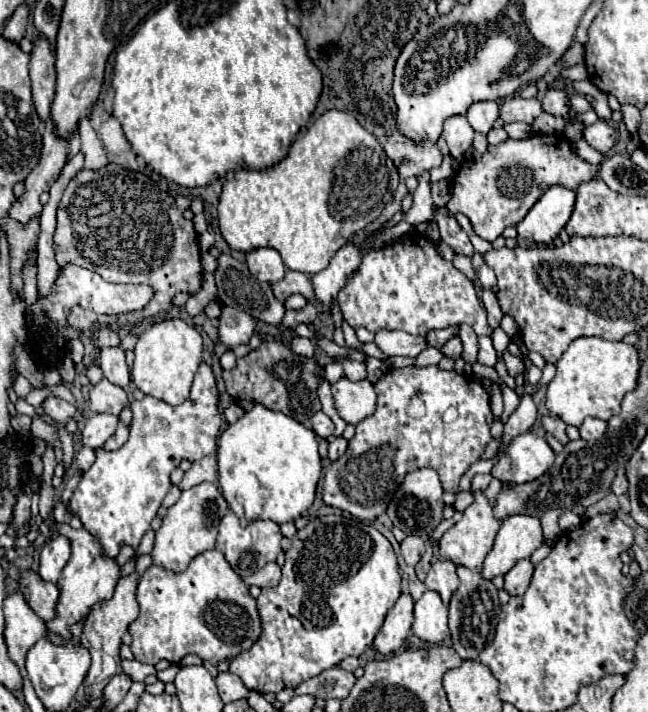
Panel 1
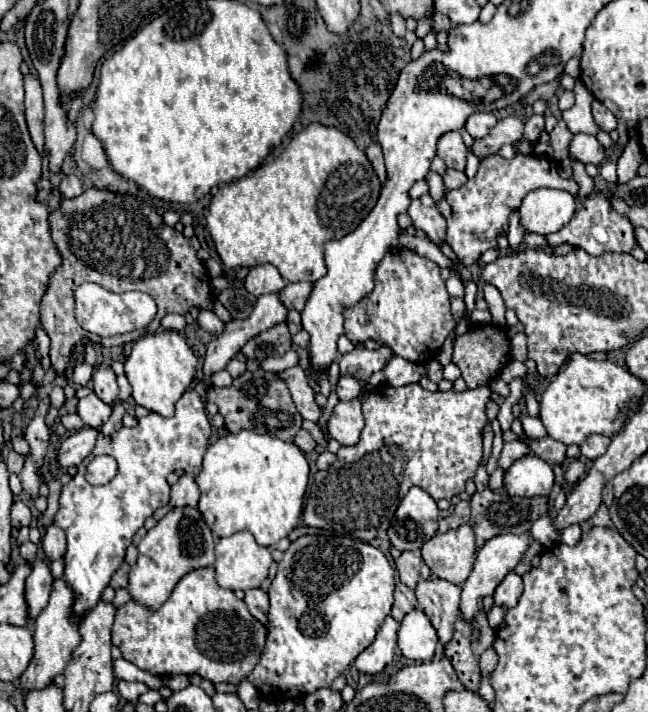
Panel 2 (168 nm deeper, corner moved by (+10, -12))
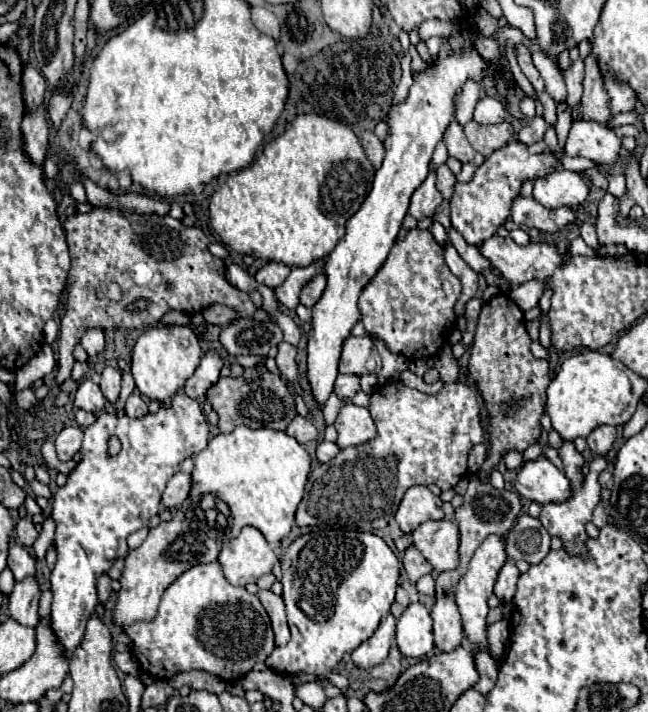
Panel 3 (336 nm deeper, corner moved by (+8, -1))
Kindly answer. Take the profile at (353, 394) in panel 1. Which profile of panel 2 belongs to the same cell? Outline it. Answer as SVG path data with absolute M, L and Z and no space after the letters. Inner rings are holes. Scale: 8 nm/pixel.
M360 400L338 402L332 418L328 422L330 438L338 440L340 446L354 446L360 440L360 432L364 428L364 416L360 410Z

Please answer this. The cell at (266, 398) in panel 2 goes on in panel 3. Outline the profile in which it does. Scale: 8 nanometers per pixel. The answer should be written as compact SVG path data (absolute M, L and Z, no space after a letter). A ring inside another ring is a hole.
M254 367L244 369L244 375L240 377L220 377L208 391L206 397L210 399L214 411L220 417L220 431L230 433L238 425L248 425L252 429L268 427L268 429L280 429L284 431L290 421L298 415L294 397L288 391L286 381L278 373L270 373L268 369Z

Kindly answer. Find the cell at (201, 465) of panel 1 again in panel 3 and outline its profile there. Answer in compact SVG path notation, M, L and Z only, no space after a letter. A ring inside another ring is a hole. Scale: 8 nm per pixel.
M176 473L176 475L172 475L172 479L166 485L166 491L162 495L162 503L168 509L176 509L188 499L190 489L192 489L192 477L188 473Z

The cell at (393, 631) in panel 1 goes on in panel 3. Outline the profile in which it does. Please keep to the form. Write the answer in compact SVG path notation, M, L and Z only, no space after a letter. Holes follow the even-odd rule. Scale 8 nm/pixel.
M390 613L382 619L376 633L352 651L354 665L362 667L362 669L370 669L370 667L382 663L388 657L388 651L390 651L394 637L396 637L396 619Z

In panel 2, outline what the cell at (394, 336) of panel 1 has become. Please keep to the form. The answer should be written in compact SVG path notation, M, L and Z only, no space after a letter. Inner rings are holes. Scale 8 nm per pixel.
M380 346L380 350L366 350L366 348L354 348L352 352L340 356L340 376L354 376L360 382L368 382L368 378L382 370L386 360L392 356L392 350L386 346Z

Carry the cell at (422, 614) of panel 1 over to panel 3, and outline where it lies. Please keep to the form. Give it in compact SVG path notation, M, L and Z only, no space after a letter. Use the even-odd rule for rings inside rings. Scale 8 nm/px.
M412 603L406 607L402 617L398 619L396 629L398 649L406 657L426 657L434 651L434 635L432 635L432 617L422 603Z

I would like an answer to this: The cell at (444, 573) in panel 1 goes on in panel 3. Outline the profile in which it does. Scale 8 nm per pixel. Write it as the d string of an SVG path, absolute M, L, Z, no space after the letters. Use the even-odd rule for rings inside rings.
M452 593L436 595L436 603L430 611L434 619L434 643L440 651L456 649L464 639L462 619Z

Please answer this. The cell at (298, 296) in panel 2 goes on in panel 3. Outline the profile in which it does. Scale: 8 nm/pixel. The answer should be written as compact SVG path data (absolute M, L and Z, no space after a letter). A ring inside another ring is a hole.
M318 273L318 275L316 275L314 279L310 279L308 285L304 285L304 289L300 291L300 303L306 305L306 307L312 307L312 305L320 299L324 287L326 287L326 275L324 275L324 273Z

